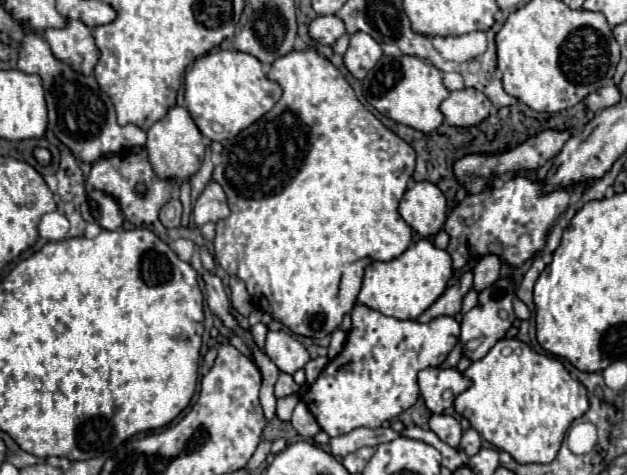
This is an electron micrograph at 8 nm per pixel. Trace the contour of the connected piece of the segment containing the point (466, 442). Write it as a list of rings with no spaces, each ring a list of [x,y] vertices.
[[[470,427],[468,431],[464,431],[464,433],[462,433],[460,447],[466,451],[466,455],[468,455],[468,457],[476,455],[476,453],[480,451],[480,447],[482,447],[482,439],[480,439],[478,431],[476,431],[476,429],[472,429],[472,427]]]

